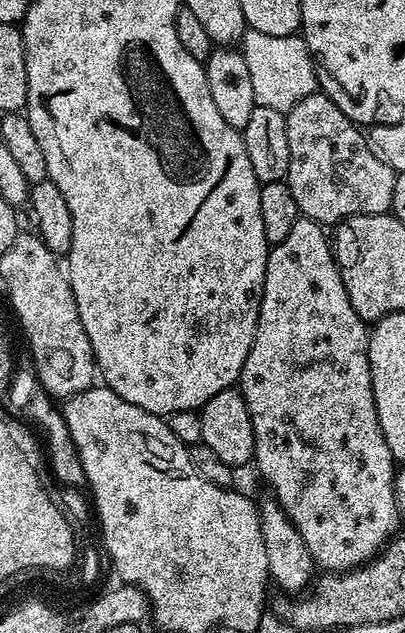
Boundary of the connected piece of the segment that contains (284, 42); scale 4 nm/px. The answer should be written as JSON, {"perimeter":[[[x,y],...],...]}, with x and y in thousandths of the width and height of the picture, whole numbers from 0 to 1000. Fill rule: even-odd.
{"perimeter":[[[605,46],[598,84],[607,107],[617,107],[617,128],[635,167],[677,171],[709,182],[726,164],[736,164],[736,158],[756,158],[756,152],[783,147],[785,106],[738,52],[716,57],[657,57],[657,51]]]}

